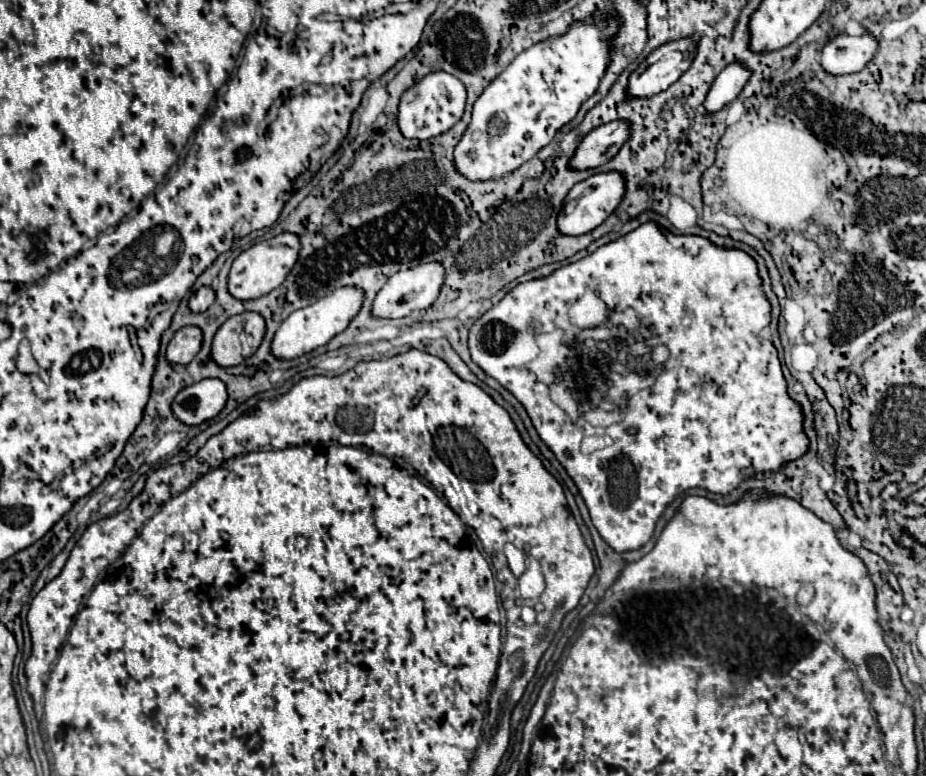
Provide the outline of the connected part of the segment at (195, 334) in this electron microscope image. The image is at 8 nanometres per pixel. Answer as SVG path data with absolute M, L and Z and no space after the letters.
M181 327L167 345L167 361L171 365L187 365L201 347L201 331L197 327Z

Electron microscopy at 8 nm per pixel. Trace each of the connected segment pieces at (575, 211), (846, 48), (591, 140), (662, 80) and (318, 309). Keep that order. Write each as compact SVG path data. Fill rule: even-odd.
M615 173L591 175L589 179L577 183L567 193L563 209L561 209L559 217L557 217L557 229L563 235L573 235L573 237L593 231L595 227L599 227L617 209L623 193L625 193L625 187L623 187L623 177L621 175L615 175Z
M865 31L859 37L841 33L831 39L821 51L821 65L831 75L847 75L865 69L865 65L877 53L877 39Z
M611 121L603 127L597 127L579 143L573 157L569 159L569 169L587 171L601 167L617 155L619 147L627 141L627 135L629 127L623 121Z
M695 37L677 39L655 49L627 81L627 95L633 99L653 97L673 85L695 57Z
M341 287L339 291L333 291L331 295L315 301L313 305L291 313L281 323L281 327L277 329L277 333L273 337L273 343L271 343L271 353L277 359L287 361L287 359L297 359L297 357L301 357L305 353L311 353L317 347L327 345L337 333L341 333L349 325L349 321L357 315L361 303L363 303L363 293L359 289Z

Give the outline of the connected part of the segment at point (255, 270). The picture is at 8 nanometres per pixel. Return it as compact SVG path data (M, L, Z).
M281 233L269 241L257 243L251 249L243 251L231 265L229 271L229 279L227 279L227 289L231 293L231 297L239 299L239 301L249 301L249 299L259 299L263 295L267 295L269 291L277 289L283 279L287 277L287 273L291 271L291 267L295 265L299 257L299 237L291 235L291 233Z

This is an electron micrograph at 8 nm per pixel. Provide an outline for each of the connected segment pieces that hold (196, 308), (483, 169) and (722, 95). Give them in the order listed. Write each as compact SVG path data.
M201 287L199 291L195 291L189 299L189 309L193 313L201 313L207 311L207 307L215 301L215 293L211 291L211 287Z
M597 11L595 17L573 23L567 35L523 51L475 101L471 123L455 145L455 169L469 181L493 181L513 173L543 149L557 129L577 115L581 103L597 91L609 63L609 39L615 29L617 19Z
M731 63L729 67L725 67L719 77L715 79L715 83L711 85L703 107L707 115L713 115L717 111L721 111L725 105L729 105L745 87L747 79L749 79L749 71L745 67L741 67L739 63Z

